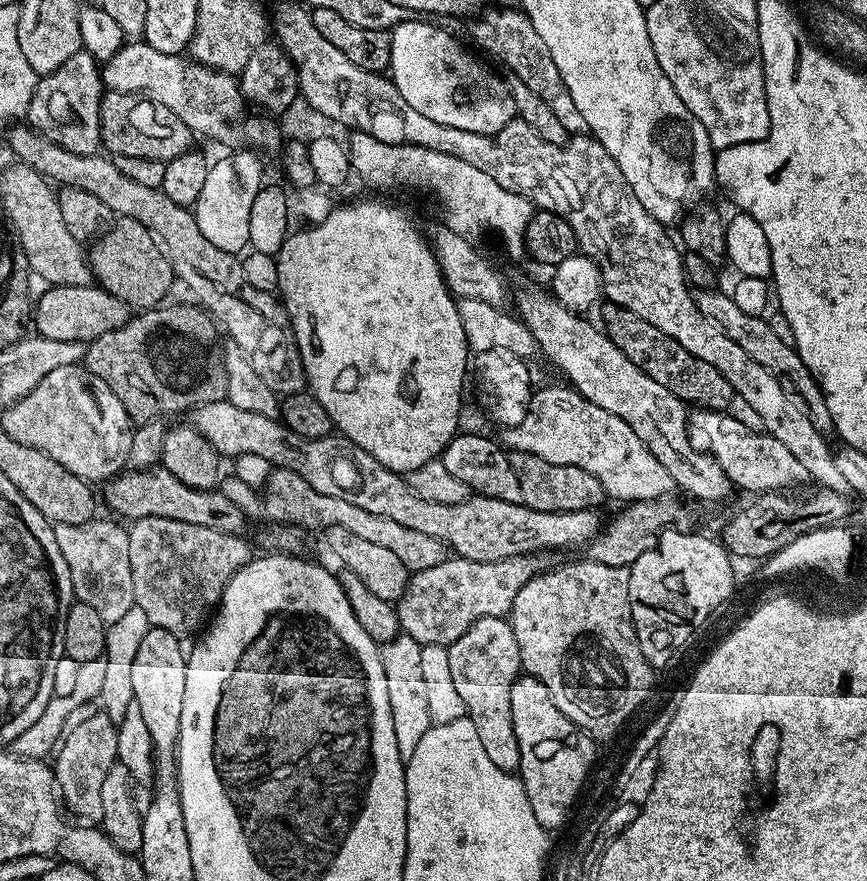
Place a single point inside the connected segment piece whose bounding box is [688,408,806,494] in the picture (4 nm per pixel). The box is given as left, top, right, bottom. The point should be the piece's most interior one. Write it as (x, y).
(755, 461)

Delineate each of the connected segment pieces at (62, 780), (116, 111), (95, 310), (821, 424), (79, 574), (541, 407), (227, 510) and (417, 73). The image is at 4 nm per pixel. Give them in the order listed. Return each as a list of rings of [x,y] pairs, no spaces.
[[[97,710],[94,718],[82,722],[61,740],[54,753],[56,786],[65,809],[73,817],[93,826],[99,825],[102,818],[102,781],[106,779],[106,770],[117,763],[119,756],[116,755],[122,752],[118,746],[117,727],[103,710]]]
[[[105,91],[100,103],[100,143],[113,157],[154,158],[165,162],[186,154],[193,147],[194,133],[174,114],[158,102],[135,92]]]
[[[95,283],[86,286],[66,286],[58,284],[50,286],[46,294],[35,297],[34,328],[41,336],[54,342],[78,342],[84,344],[94,338],[102,338],[110,330],[118,330],[130,319],[130,309],[114,294],[97,286]]]
[[[709,289],[700,290],[695,293],[696,305],[706,318],[715,321],[728,338],[733,338],[738,346],[745,350],[750,358],[754,358],[759,365],[764,366],[777,379],[778,384],[788,395],[790,401],[802,405],[807,411],[807,418],[814,425],[814,430],[822,434],[825,438],[835,433],[833,419],[830,418],[829,407],[826,406],[824,392],[818,386],[816,379],[809,372],[809,368],[802,362],[801,356],[796,352],[793,345],[788,345],[774,333],[770,322],[761,316],[746,314],[741,312],[736,302],[729,293],[721,290]]]
[[[93,518],[84,524],[52,524],[58,550],[70,566],[70,582],[76,600],[94,606],[105,625],[118,622],[135,605],[133,575],[130,572],[128,528],[123,523]]]
[[[571,386],[563,387],[537,387],[522,422],[503,429],[503,447],[514,452],[529,452],[546,462],[578,466],[586,470],[586,474],[594,474],[611,499],[613,496],[624,500],[620,502],[661,499],[663,492],[660,491],[671,489],[673,482],[666,466],[650,454],[646,442],[642,442],[622,418],[610,414],[610,410],[594,406],[594,402]]]
[[[163,466],[121,471],[107,481],[106,488],[108,488],[109,506],[117,512],[117,514],[115,513],[117,517],[125,516],[125,518],[120,518],[128,522],[133,522],[140,518],[172,518],[175,521],[210,527],[211,530],[225,532],[230,535],[239,536],[244,532],[245,514],[242,510],[238,510],[238,506],[234,506],[234,502],[230,502],[226,498],[226,494],[222,494],[218,490],[194,489],[191,486],[186,486],[181,479],[174,478],[174,475],[170,474]]]
[[[409,18],[392,28],[392,66],[390,79],[395,84],[398,94],[426,118],[442,122],[442,126],[458,126],[458,130],[470,130],[474,134],[493,136],[502,126],[517,119],[512,91],[503,79],[499,80],[492,72],[487,72],[462,45],[457,37],[436,22],[424,18]]]

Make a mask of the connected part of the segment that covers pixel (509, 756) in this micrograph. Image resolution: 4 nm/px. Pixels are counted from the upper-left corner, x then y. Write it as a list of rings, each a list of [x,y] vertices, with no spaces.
[[[483,616],[462,634],[454,643],[447,645],[450,654],[450,675],[454,677],[454,686],[466,702],[466,716],[474,722],[474,730],[478,730],[478,739],[486,746],[486,755],[490,762],[504,772],[515,773],[520,766],[518,754],[518,738],[514,734],[514,718],[510,714],[510,686],[514,686],[517,676],[521,675],[520,655],[518,654],[518,638],[514,638],[511,623],[503,616]]]

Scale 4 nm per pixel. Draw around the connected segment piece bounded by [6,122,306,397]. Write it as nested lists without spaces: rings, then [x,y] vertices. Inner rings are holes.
[[[16,122],[7,129],[8,148],[19,163],[33,168],[38,175],[60,186],[75,186],[102,198],[117,217],[125,216],[142,222],[160,241],[160,246],[172,263],[177,281],[180,280],[197,296],[195,299],[214,317],[221,329],[228,331],[227,339],[242,346],[250,366],[258,378],[281,397],[292,396],[306,388],[304,367],[288,309],[273,293],[250,286],[243,273],[241,261],[213,245],[199,230],[195,215],[189,209],[170,202],[158,188],[142,186],[126,178],[122,170],[107,155],[83,156],[47,140],[27,123]]]

